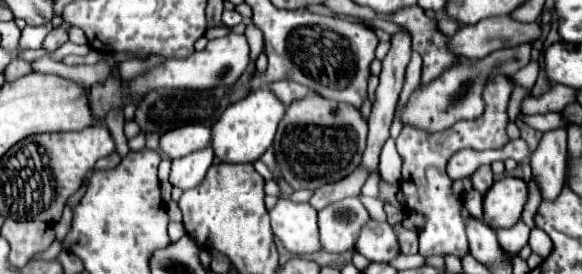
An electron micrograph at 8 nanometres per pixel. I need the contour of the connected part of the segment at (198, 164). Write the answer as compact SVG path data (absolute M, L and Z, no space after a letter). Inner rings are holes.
M201 148L197 152L191 152L189 156L173 160L169 182L173 186L179 186L181 190L195 188L203 182L209 166L213 162L213 148Z

